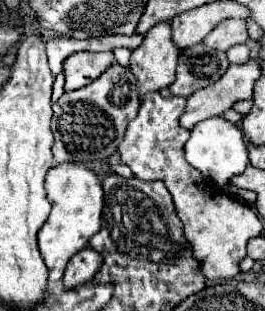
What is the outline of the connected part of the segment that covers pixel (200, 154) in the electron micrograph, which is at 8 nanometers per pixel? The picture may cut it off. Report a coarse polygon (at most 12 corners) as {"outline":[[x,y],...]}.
{"outline":[[224,117],[200,121],[186,161],[222,187],[248,165],[242,131]]}

